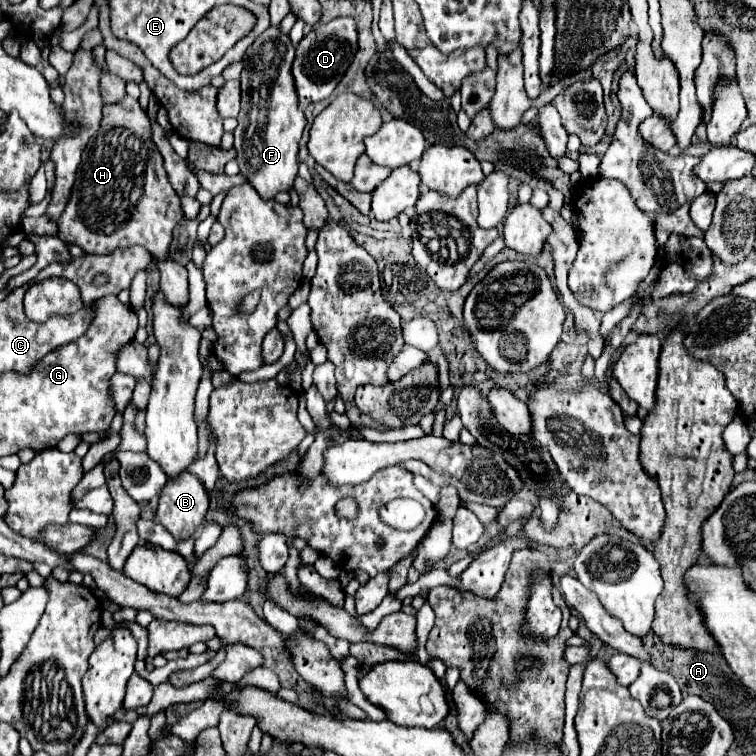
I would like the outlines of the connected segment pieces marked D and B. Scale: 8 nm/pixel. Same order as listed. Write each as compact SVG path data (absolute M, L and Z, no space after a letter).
M338 17L330 23L314 27L296 47L296 61L292 67L298 97L302 105L322 101L332 95L340 79L344 77L346 69L350 67L354 55L358 51L358 27L352 17Z
M184 469L176 479L168 477L160 497L156 519L176 537L188 539L204 523L208 511L208 491L196 475Z

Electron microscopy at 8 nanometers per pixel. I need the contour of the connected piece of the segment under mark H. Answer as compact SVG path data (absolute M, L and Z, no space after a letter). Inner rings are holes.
M126 95L118 105L106 105L102 129L96 137L90 137L82 153L68 205L58 221L58 237L64 243L82 247L86 253L98 255L108 255L118 247L142 245L156 259L162 275L160 291L170 303L186 305L188 273L182 263L170 257L172 229L182 217L180 197L162 167L162 155L156 151L150 121L140 103Z

